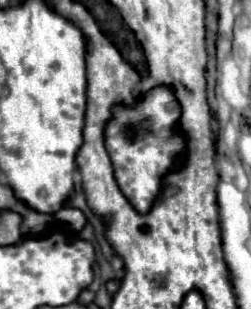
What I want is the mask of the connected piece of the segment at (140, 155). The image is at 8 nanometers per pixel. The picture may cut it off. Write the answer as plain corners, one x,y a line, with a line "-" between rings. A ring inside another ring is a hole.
156,87
136,107
116,107
114,117
106,125
106,149
114,165
118,187
138,213
146,213
152,207
160,193
164,173
174,167
178,155
184,151
184,139
176,133
178,117
180,105
172,91
-
128,127
134,129
134,139
126,135

